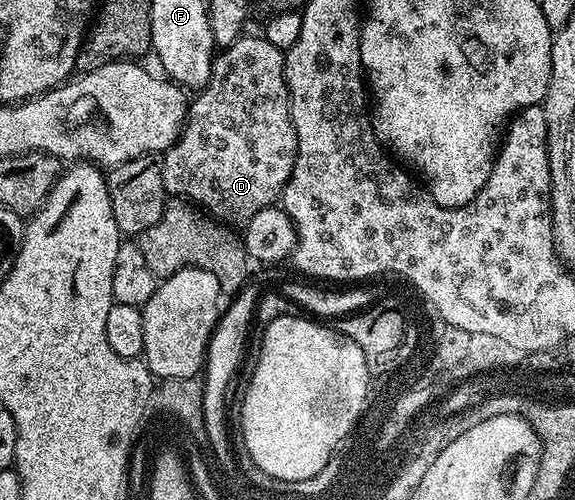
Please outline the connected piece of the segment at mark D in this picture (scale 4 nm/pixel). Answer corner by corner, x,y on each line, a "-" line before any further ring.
240,35
216,56
209,83
194,94
183,130
161,157
168,194
202,207
231,227
244,227
257,211
274,206
282,198
297,159
298,139
285,83
284,50
273,47
266,36
247,36

